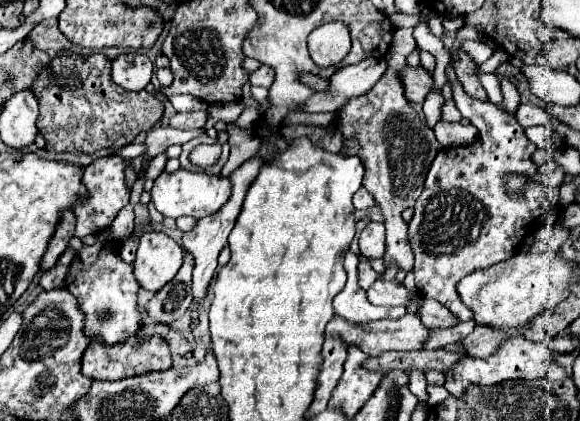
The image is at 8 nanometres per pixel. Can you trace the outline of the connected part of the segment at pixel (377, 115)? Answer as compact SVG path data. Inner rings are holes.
M397 28L393 32L393 42L387 58L387 72L365 96L351 98L339 112L341 132L345 138L355 138L361 144L359 158L367 168L367 178L363 186L375 198L375 204L381 208L386 232L385 262L395 260L401 268L401 274L395 276L397 282L403 282L405 272L413 268L413 252L407 242L407 222L401 218L401 212L407 206L413 206L419 194L425 188L425 176L431 162L435 160L441 144L435 134L421 124L419 114L409 106L409 100L403 96L403 84L399 84L399 72L407 66L407 56L417 48L413 40L413 28Z

